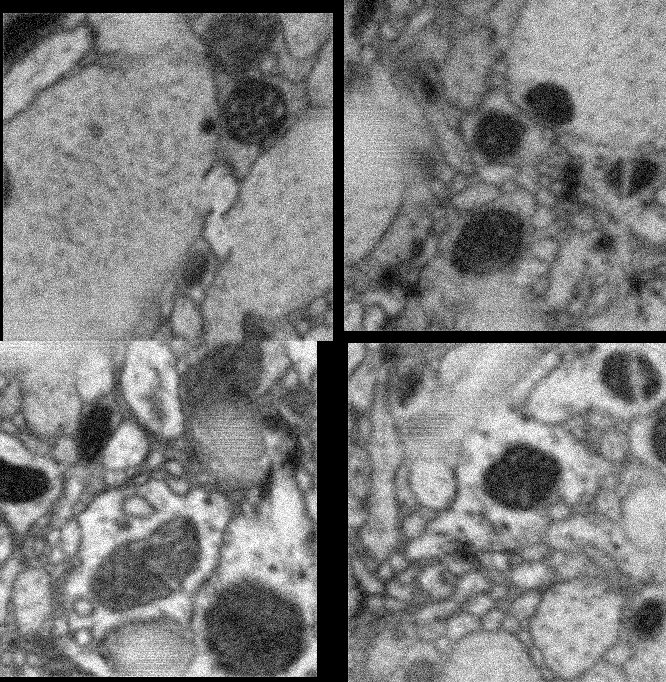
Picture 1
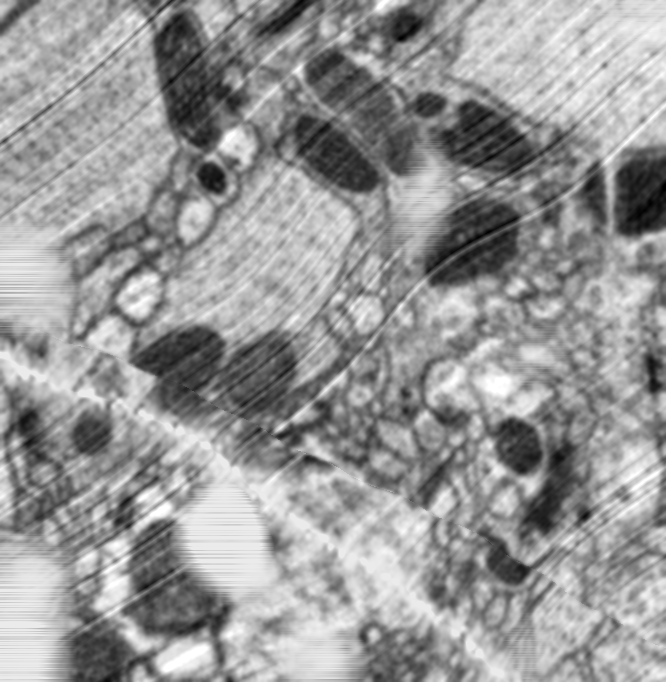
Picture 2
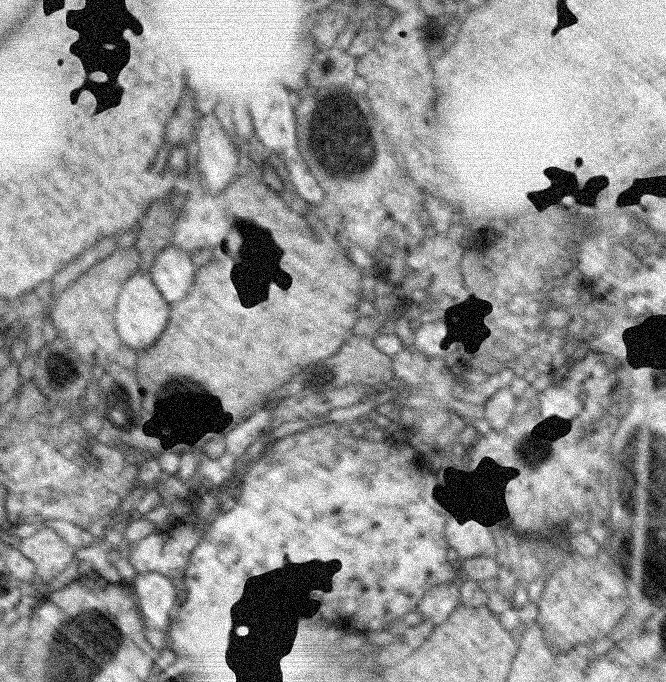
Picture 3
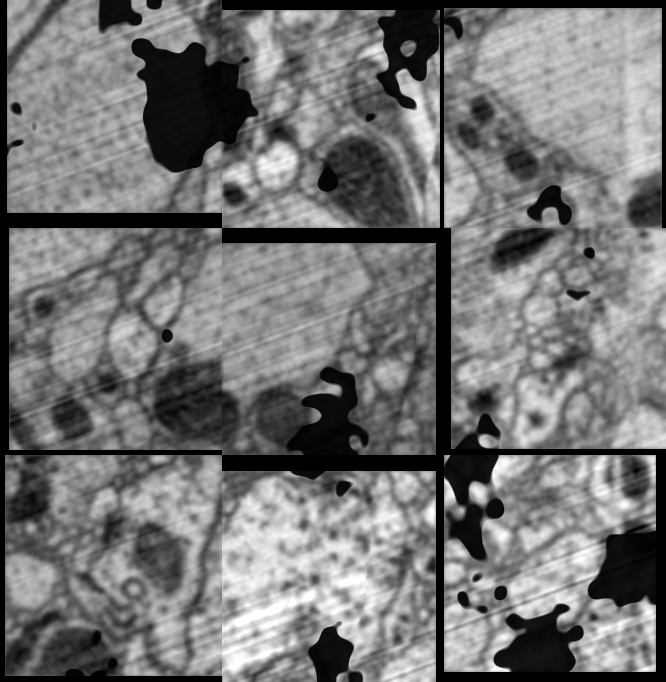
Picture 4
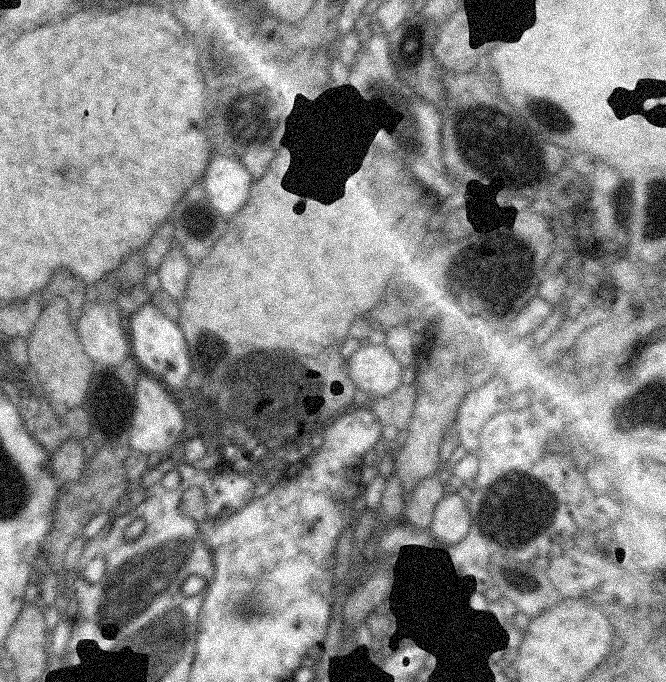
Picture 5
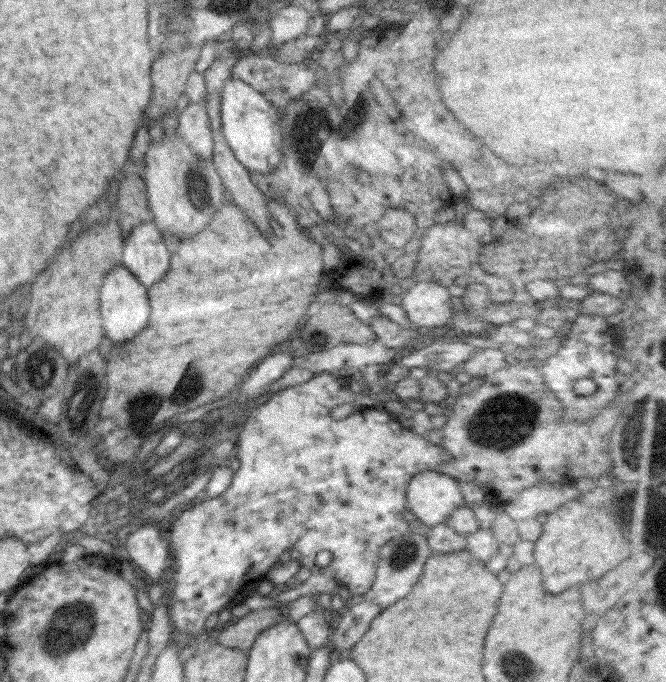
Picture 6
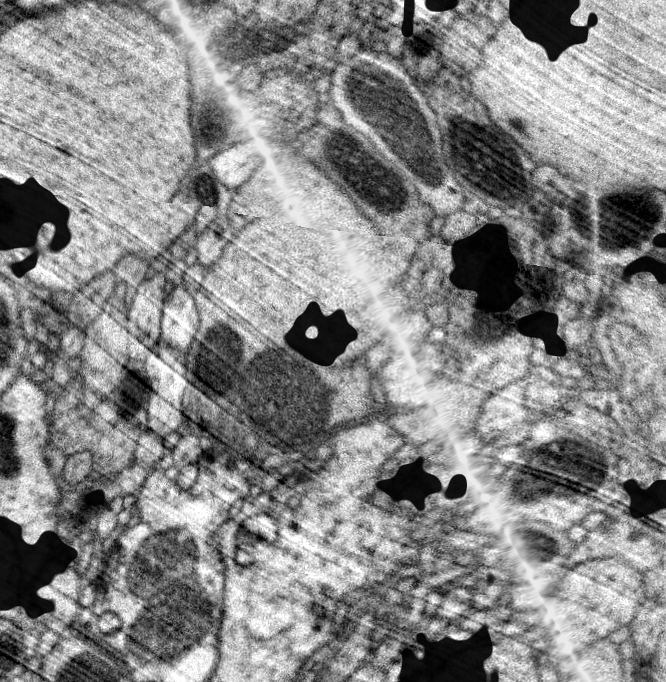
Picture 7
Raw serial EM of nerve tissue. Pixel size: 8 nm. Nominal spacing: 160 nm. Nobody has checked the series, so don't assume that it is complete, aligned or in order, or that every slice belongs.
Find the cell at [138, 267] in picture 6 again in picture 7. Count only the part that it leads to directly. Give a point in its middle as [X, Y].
[179, 321]

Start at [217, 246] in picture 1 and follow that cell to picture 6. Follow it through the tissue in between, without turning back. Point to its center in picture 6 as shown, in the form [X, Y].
[252, 129]

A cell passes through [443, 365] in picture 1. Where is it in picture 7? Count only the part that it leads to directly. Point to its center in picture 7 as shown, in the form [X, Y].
[505, 423]

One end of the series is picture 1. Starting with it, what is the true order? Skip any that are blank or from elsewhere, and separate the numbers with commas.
1, 5, 7, 2, 4, 3, 6

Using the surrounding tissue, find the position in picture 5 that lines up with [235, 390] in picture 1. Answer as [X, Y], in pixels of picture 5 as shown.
[266, 392]

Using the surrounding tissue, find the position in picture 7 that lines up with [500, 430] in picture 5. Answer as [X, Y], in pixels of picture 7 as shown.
[536, 419]

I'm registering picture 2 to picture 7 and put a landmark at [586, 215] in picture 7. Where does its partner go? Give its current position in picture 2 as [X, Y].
[601, 196]

